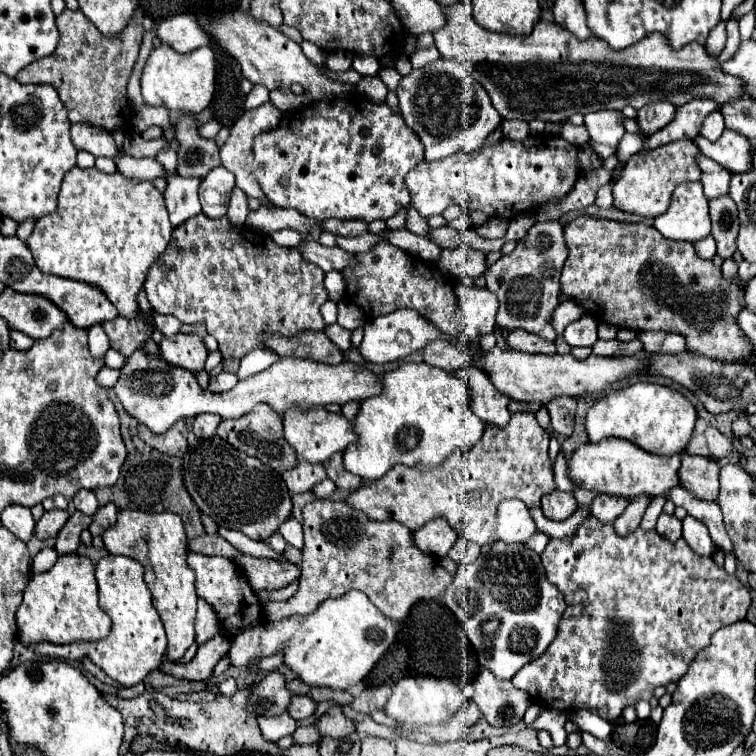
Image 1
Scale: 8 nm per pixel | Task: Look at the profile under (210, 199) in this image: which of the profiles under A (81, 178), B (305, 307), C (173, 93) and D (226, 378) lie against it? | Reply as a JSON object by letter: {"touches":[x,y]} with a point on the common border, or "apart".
{"A":"apart","B":{"touches":[212,217]},"C":"apart","D":"apart"}

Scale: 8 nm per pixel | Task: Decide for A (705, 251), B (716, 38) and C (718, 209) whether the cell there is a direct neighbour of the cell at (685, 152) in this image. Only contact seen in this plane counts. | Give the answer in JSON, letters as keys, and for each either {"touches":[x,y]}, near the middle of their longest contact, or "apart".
{"A":"apart","B":"apart","C":"apart"}

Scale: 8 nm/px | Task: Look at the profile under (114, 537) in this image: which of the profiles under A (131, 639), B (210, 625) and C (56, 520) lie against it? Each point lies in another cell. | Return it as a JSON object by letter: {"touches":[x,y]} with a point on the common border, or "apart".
{"A":{"touches":[149,593]},"B":{"touches":[195,620]},"C":"apart"}

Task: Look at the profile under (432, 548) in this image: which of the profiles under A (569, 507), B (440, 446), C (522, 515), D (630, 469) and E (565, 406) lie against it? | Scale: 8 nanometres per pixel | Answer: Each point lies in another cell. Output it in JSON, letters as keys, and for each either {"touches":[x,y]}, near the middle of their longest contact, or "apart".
{"A":"apart","B":"apart","C":"apart","D":"apart","E":"apart"}

